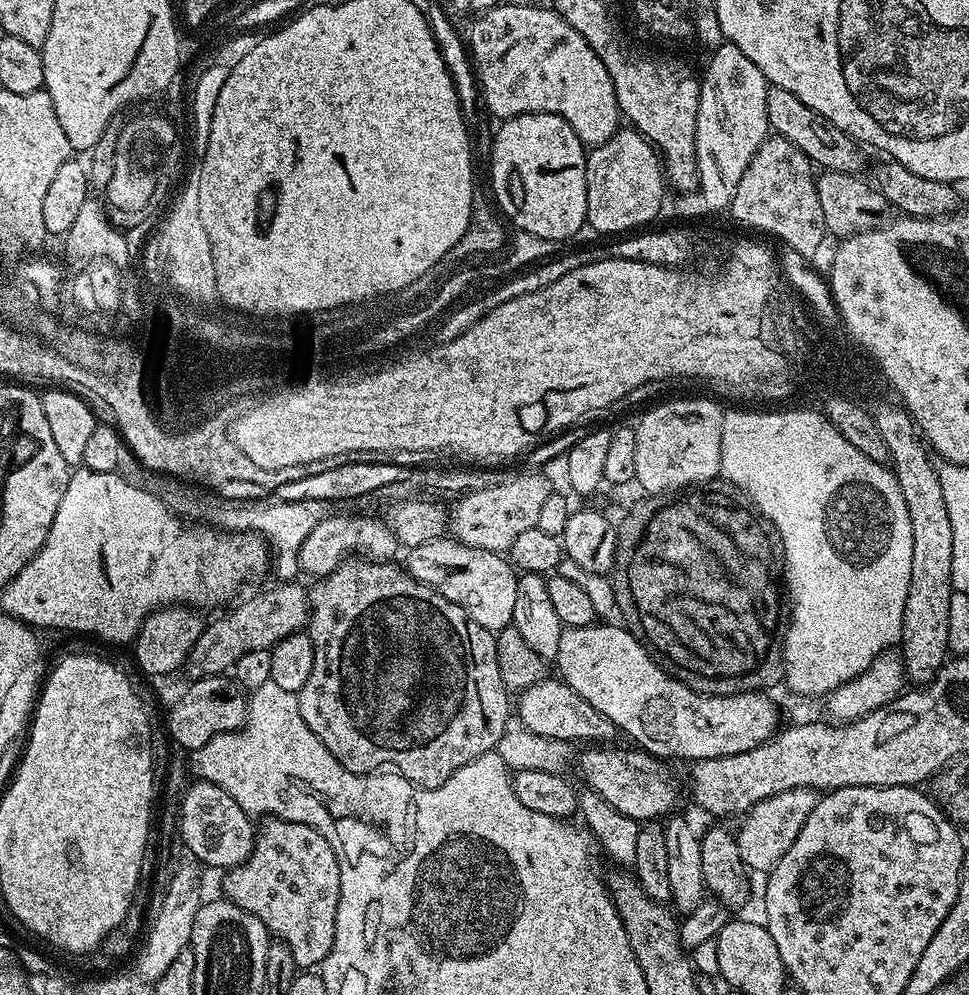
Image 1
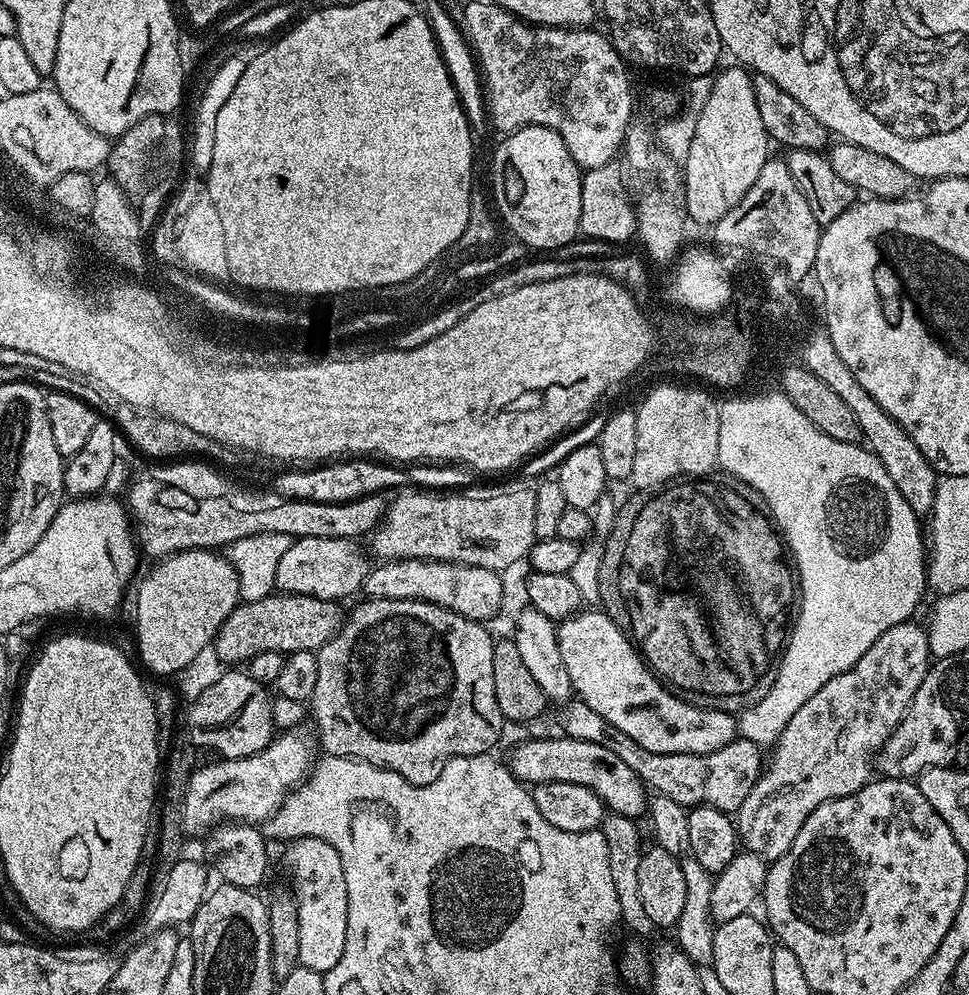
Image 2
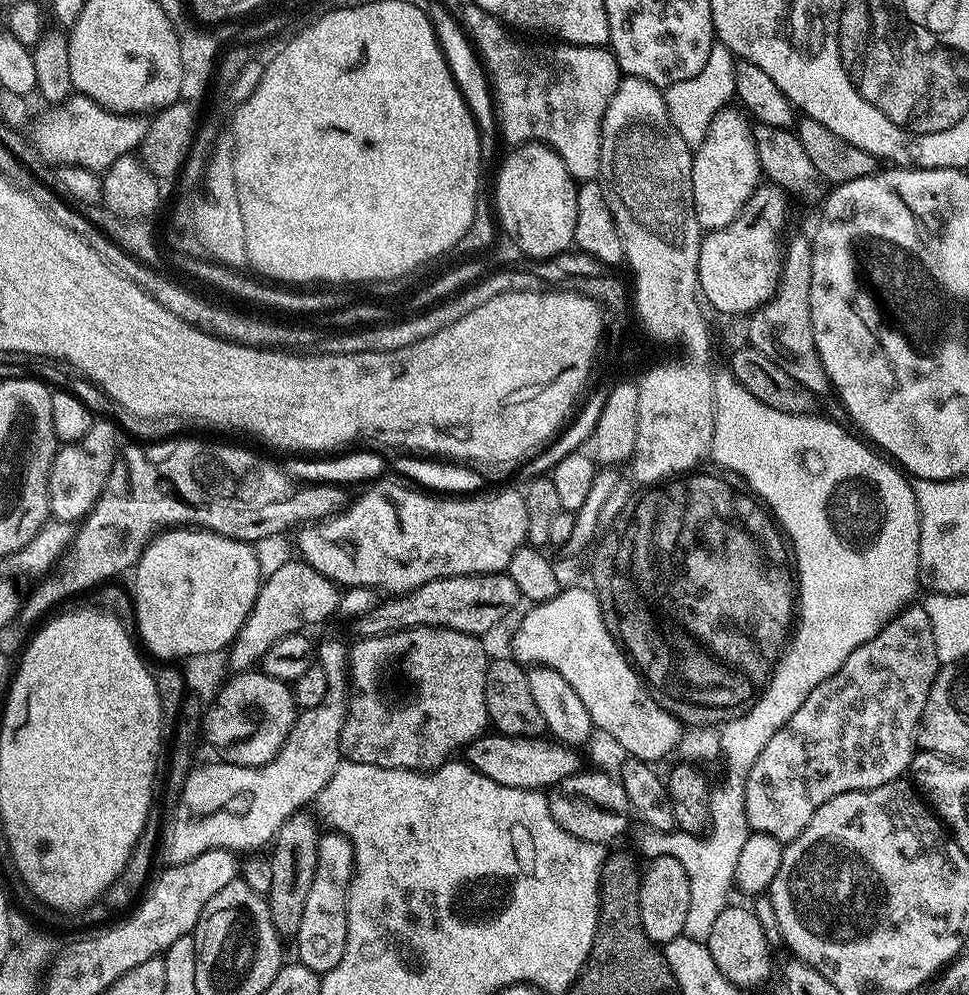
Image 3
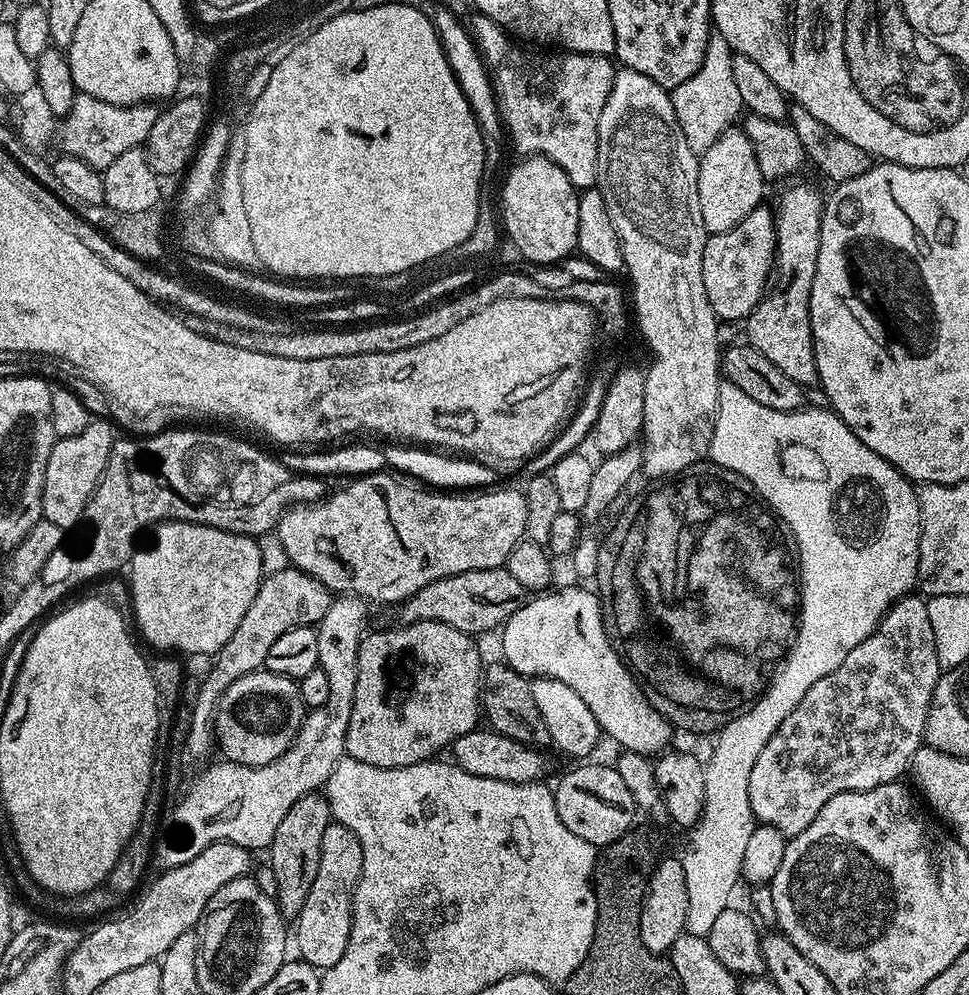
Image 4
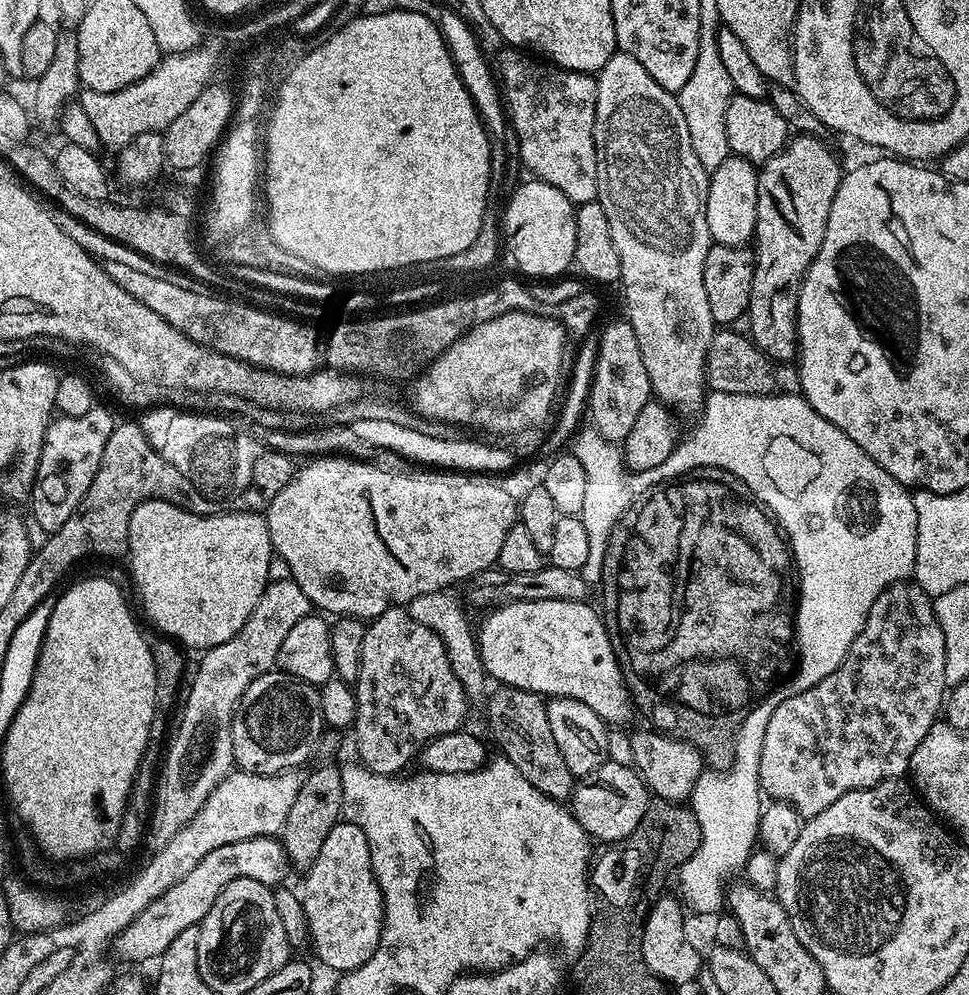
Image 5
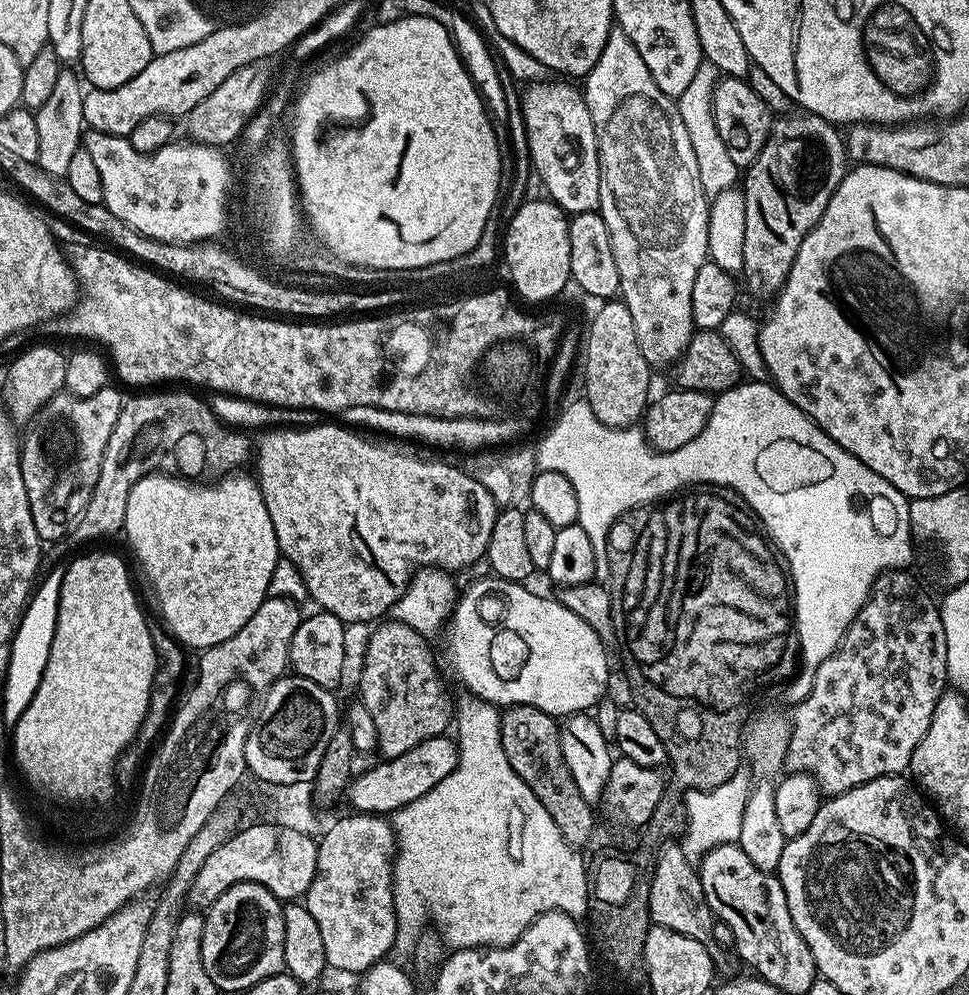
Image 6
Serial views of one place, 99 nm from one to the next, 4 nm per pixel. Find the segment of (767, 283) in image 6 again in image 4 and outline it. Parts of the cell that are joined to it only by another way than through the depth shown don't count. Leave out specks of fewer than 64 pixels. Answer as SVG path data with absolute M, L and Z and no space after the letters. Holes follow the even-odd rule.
M792 184L781 190L780 197L774 203L776 261L772 263L770 287L746 321L747 343L770 358L782 374L794 378L794 382L801 386L815 385L818 381L808 307L814 274L818 270L820 216L823 213L824 200L810 185Z

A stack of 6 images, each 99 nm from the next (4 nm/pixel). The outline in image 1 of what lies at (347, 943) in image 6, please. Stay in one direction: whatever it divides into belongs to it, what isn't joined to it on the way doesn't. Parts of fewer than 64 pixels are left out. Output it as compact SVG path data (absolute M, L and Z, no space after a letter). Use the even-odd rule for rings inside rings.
M268 818L263 822L265 824L260 824L256 833L253 852L244 864L227 869L223 895L242 906L242 910L254 914L254 918L262 921L275 939L286 942L286 946L290 946L290 954L294 954L297 969L315 969L324 963L326 954L330 954L334 946L334 922L340 897L338 858L330 842L322 838L317 828L279 818Z

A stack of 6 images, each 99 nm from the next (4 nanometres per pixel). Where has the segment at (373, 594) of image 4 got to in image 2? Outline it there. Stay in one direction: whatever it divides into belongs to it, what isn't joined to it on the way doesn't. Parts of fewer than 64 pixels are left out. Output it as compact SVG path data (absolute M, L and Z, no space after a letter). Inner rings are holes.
M531 483L476 487L401 491L401 496L387 505L383 520L371 533L371 551L376 551L381 561L441 560L482 566L498 573L523 561L537 541L534 534L535 487Z

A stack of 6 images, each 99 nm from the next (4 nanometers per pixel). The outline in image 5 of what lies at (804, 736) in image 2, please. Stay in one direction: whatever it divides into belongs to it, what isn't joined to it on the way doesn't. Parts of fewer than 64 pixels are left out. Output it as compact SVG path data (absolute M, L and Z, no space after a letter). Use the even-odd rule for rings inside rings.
M903 582L892 584L889 588L882 590L877 601L870 608L864 631L854 638L842 666L834 670L818 686L810 686L810 690L802 690L802 694L794 694L794 698L786 698L774 710L770 723L766 726L766 739L762 741L762 762L760 763L760 791L769 801L781 804L790 804L796 809L796 813L802 818L811 818L822 814L826 806L834 806L838 798L842 798L848 792L857 792L863 788L873 788L875 784L881 784L884 780L895 780L903 777L908 772L908 763L918 750L922 738L938 722L939 714L946 704L946 689L949 687L946 682L946 638L942 634L942 626L936 617L933 597L924 593L914 582Z

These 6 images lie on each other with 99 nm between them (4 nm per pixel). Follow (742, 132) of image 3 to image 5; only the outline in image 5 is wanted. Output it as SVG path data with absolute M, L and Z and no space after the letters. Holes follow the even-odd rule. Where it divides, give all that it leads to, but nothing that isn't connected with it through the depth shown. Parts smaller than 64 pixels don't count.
M729 155L728 160L722 162L722 166L711 169L708 177L706 226L710 226L713 244L739 248L747 245L755 237L758 214L757 175L757 165L734 155Z

